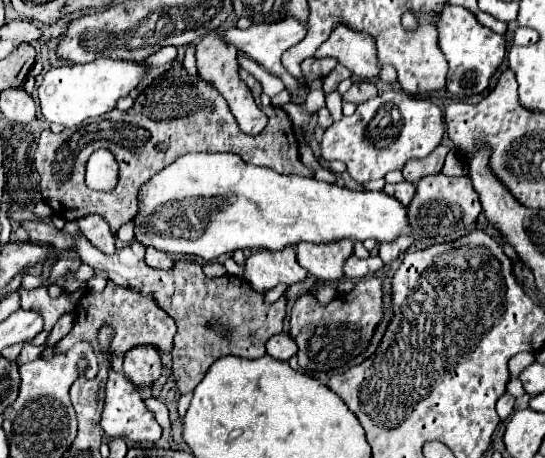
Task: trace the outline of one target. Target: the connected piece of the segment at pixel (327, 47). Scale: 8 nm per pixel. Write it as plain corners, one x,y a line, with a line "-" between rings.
342,23
332,29
330,37
318,47
314,57
334,57
358,79
372,79
380,73
374,39
362,31
352,31

